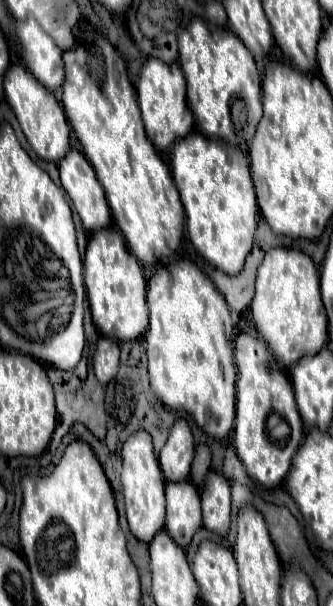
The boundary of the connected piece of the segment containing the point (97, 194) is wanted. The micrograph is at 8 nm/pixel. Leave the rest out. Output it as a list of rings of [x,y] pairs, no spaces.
[[[73,148],[59,162],[59,172],[63,190],[79,212],[85,230],[107,228],[111,224],[111,210],[107,208],[105,192],[87,158]]]

